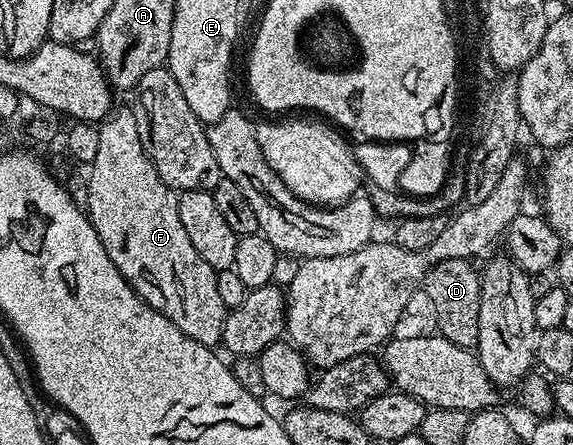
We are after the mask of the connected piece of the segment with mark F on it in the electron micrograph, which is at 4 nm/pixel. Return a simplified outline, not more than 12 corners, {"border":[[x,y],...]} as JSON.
{"border":[[138,115],[97,126],[87,213],[155,312],[216,347],[227,308]]}

